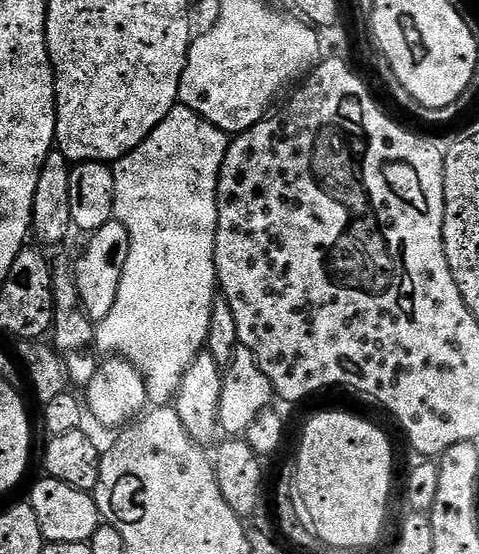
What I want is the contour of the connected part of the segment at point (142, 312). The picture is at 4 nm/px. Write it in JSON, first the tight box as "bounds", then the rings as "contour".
{"bounds":[95,103,229,407],"contour":[[[176,103],[157,123],[157,127],[146,139],[131,153],[125,154],[122,159],[114,162],[115,170],[115,215],[114,220],[120,221],[129,231],[129,255],[125,259],[125,267],[121,275],[121,283],[117,289],[117,299],[113,303],[113,311],[105,315],[95,325],[96,350],[100,349],[103,355],[118,355],[123,360],[135,365],[137,371],[147,384],[147,400],[152,406],[158,407],[174,402],[175,392],[187,370],[190,369],[196,357],[204,352],[207,336],[209,335],[210,317],[217,304],[217,278],[215,275],[215,232],[217,231],[217,187],[219,186],[219,172],[227,154],[229,144],[228,134],[223,133],[213,123],[209,123],[201,115],[182,103]]]}

